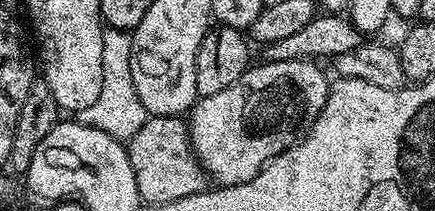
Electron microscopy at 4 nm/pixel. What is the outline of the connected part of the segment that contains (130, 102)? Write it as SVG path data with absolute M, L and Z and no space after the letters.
M111 27L104 29L102 36L102 80L101 93L96 103L83 110L76 111L75 120L87 127L108 132L115 139L127 142L147 121L147 109L138 99L137 90L133 85L132 68L132 38L128 31Z

